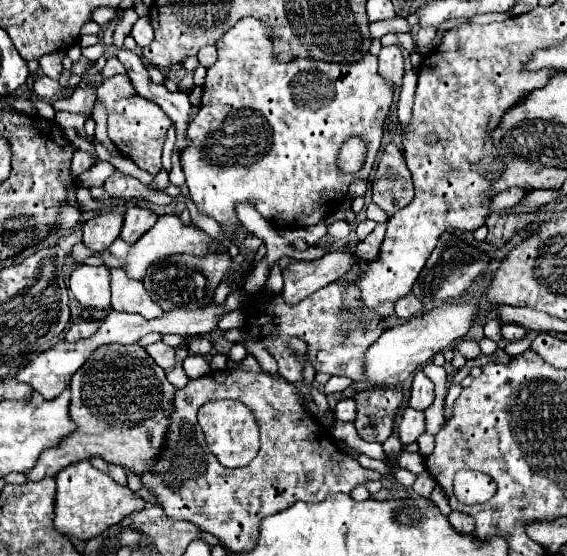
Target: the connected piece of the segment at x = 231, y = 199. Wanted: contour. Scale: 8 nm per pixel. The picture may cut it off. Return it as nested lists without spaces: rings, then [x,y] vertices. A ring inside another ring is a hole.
[[[243,18],[239,20],[231,30],[225,32],[225,36],[217,42],[217,48],[219,48],[219,60],[207,70],[207,78],[205,78],[205,86],[203,86],[203,106],[199,106],[199,112],[197,116],[193,118],[191,126],[189,126],[189,146],[187,150],[181,154],[181,166],[183,166],[183,172],[185,172],[185,178],[187,178],[187,188],[189,188],[189,194],[191,194],[191,200],[197,204],[197,208],[215,218],[221,226],[233,226],[237,224],[237,214],[235,214],[235,202],[249,202],[251,198],[255,200],[255,208],[261,212],[263,218],[267,218],[275,228],[285,228],[285,224],[291,228],[293,222],[297,226],[313,226],[317,224],[321,218],[327,218],[331,216],[333,212],[339,210],[339,206],[343,204],[345,196],[347,194],[347,188],[349,184],[353,182],[351,176],[345,176],[343,172],[339,172],[339,166],[337,166],[337,156],[339,156],[339,148],[343,144],[343,140],[351,138],[351,136],[359,136],[365,144],[367,144],[367,156],[365,156],[365,162],[363,162],[363,168],[359,170],[358,177],[368,179],[373,165],[378,154],[381,145],[381,136],[383,136],[383,122],[389,114],[389,106],[391,106],[391,86],[379,76],[377,72],[377,58],[367,54],[363,60],[355,62],[355,64],[329,64],[329,62],[319,62],[319,60],[311,60],[311,58],[295,58],[293,62],[289,64],[279,64],[275,58],[273,58],[273,40],[271,40],[271,28],[265,28],[261,24],[261,20],[257,18]],[[325,194],[333,194],[333,196],[339,196],[339,198],[325,198]]]

